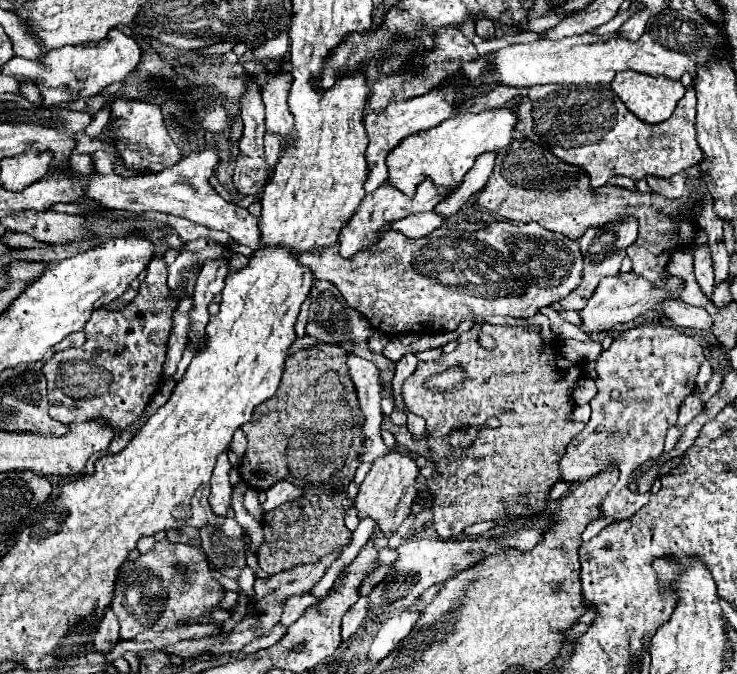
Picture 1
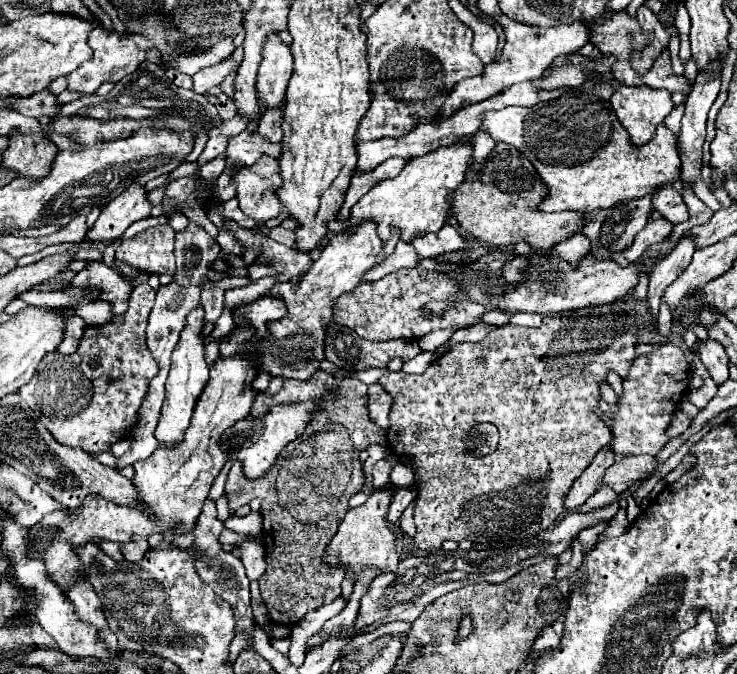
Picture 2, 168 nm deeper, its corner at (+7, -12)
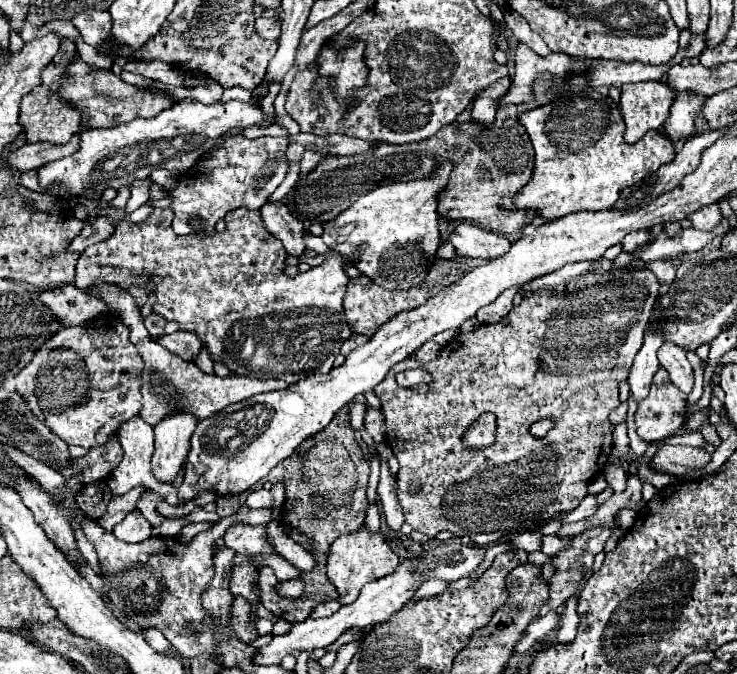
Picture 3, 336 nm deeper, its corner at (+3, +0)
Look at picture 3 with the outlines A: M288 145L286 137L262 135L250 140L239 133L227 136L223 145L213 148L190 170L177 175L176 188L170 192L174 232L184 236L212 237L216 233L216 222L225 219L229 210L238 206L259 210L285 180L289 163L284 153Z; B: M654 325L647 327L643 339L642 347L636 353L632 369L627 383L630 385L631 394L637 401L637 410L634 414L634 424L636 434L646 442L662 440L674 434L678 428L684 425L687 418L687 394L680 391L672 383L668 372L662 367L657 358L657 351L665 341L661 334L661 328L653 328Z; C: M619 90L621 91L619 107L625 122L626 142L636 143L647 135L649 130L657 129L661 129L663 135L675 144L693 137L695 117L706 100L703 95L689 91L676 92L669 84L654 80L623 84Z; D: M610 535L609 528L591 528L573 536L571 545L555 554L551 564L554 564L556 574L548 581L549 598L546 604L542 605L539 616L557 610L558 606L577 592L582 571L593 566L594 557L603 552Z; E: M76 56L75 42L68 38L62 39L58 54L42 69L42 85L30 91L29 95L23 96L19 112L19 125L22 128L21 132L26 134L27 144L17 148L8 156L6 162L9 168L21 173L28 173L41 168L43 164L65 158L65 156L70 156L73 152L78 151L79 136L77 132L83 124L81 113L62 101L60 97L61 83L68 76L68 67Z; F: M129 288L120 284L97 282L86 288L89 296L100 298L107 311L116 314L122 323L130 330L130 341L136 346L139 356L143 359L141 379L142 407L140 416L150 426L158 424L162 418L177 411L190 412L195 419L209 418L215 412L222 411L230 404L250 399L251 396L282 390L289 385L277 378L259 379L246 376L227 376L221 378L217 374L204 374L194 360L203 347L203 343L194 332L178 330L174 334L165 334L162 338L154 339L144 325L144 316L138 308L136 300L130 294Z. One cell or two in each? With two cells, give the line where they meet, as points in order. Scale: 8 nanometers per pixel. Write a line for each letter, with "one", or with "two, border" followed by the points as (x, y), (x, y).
A: one
B: two, border (659, 366), (653, 374), (645, 397), (637, 401)
C: two, border (677, 92), (669, 107), (669, 114), (662, 125), (662, 129)
D: one
E: two, border (76, 133), (60, 144), (52, 144), (44, 140), (27, 143)
F: two, border (157, 339), (159, 343), (172, 353), (184, 359), (193, 360)

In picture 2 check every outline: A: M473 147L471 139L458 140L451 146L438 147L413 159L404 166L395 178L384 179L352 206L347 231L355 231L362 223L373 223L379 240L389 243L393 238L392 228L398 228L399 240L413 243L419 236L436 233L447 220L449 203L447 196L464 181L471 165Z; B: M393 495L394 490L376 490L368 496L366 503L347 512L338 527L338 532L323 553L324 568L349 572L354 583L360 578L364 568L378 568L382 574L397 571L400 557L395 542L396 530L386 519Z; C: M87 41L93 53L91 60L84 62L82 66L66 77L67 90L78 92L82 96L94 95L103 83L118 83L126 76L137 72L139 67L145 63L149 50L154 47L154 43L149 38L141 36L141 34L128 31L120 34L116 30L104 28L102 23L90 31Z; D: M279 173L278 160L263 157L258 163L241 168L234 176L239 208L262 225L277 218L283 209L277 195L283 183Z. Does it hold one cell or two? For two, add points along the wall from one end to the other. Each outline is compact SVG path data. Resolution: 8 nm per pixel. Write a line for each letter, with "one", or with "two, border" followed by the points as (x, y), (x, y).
A: one
B: one
C: one
D: one

